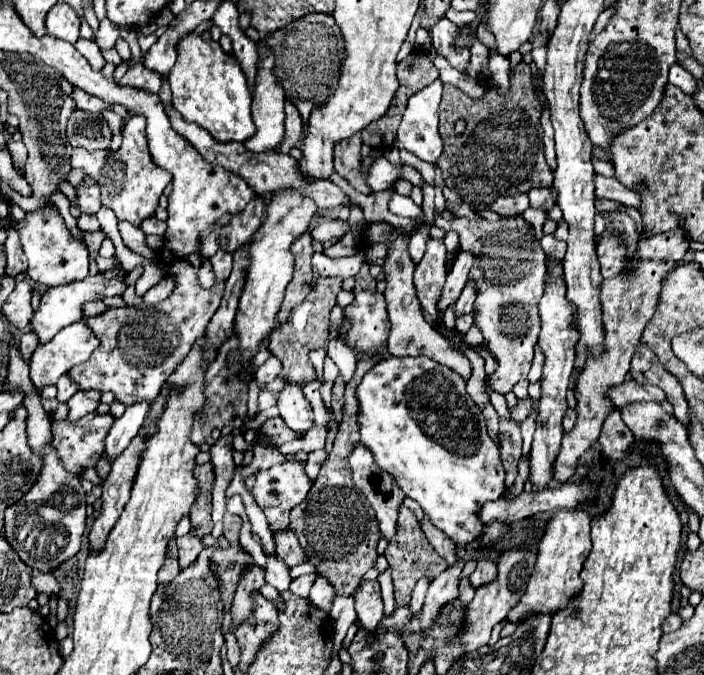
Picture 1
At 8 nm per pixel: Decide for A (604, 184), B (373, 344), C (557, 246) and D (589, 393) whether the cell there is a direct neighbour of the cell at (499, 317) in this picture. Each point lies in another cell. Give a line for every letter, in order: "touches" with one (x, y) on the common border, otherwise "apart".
A: apart
B: apart
C: touches (542, 249)
D: apart

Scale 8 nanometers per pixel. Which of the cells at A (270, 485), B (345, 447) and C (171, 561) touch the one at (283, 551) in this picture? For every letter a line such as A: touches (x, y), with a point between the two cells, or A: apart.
A: touches (281, 531)
B: touches (299, 541)
C: apart

